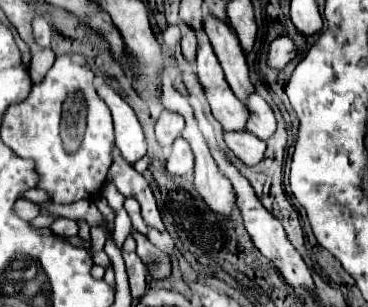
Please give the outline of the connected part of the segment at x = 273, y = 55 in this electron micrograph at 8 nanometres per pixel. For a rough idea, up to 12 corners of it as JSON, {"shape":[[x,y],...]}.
{"shape":[[280,35],[270,43],[268,67],[282,69],[298,55],[292,37]]}

